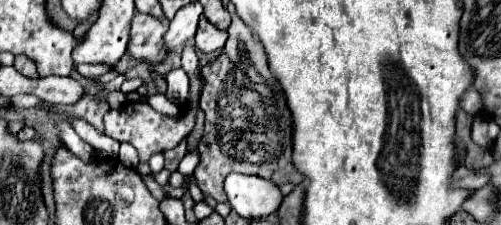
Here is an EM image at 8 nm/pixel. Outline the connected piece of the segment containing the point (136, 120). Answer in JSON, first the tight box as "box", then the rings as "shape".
{"box":[104,45,202,163],"shape":[[[186,45],[184,53],[182,53],[182,69],[188,73],[190,77],[190,95],[188,101],[184,103],[186,107],[180,111],[178,117],[168,117],[162,115],[154,109],[148,109],[148,103],[144,101],[126,101],[120,109],[110,109],[104,115],[104,133],[112,139],[118,141],[128,141],[130,145],[136,147],[140,163],[148,163],[148,159],[158,153],[158,151],[166,151],[166,149],[174,149],[192,129],[196,123],[196,113],[198,113],[198,93],[202,93],[202,75],[200,75],[200,65],[198,65],[198,55],[194,51],[194,47]]]}

